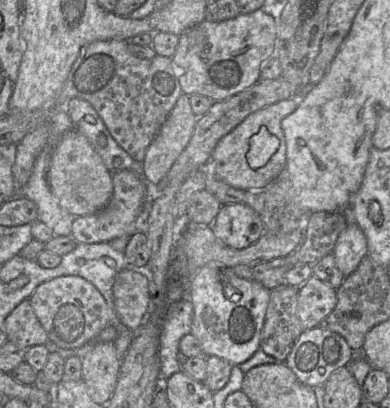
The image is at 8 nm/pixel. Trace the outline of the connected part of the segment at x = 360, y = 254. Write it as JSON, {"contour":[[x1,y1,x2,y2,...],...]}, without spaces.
{"contour":[[355,221,348,222,345,230,339,235,332,253,338,269,346,277,356,270,368,254,366,236]]}

